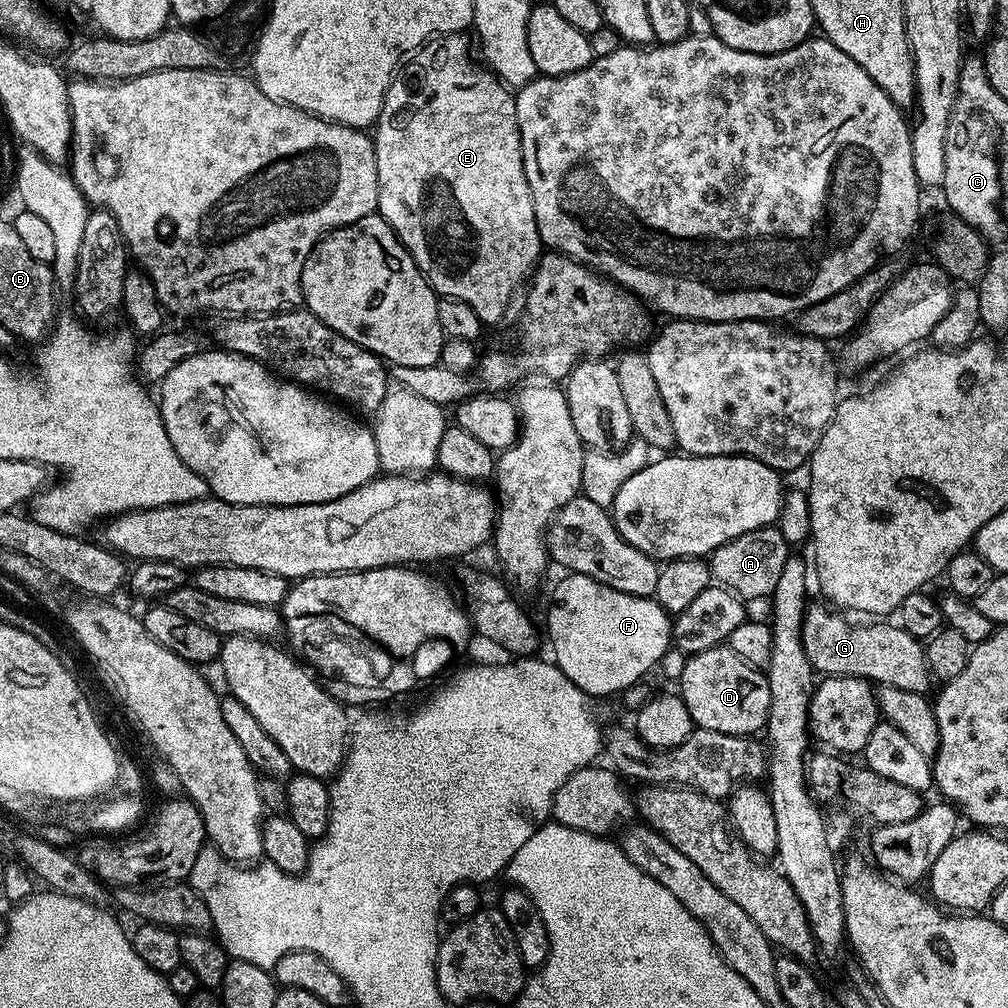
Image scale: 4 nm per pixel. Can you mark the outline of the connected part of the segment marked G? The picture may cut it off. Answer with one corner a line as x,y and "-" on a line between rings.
812,602
807,605
804,625
800,631
806,658
810,658
817,673
824,676
861,676
864,680
885,688
931,693
934,677
928,670
925,645
919,639
910,635
896,622
851,624
847,615
832,616
833,609
827,603
819,603

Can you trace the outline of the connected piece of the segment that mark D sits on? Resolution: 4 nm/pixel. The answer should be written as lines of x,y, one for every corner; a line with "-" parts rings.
727,646
693,652
688,656
686,670
678,673
680,688
678,694
684,700
686,710
690,710
690,718
696,728
706,730
718,730
722,734
734,734
735,736
747,736
756,734
756,731
763,729
768,722
768,711
770,710
770,686
768,677
759,668
752,667
734,650

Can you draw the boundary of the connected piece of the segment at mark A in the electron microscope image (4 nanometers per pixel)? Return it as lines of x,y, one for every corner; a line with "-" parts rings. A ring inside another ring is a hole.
779,527
755,528
750,534
742,534
711,552
712,578
717,585
735,592
745,601
760,600
763,596
765,599
771,597
774,586
778,586
782,566
786,566
789,555
790,545
782,538

